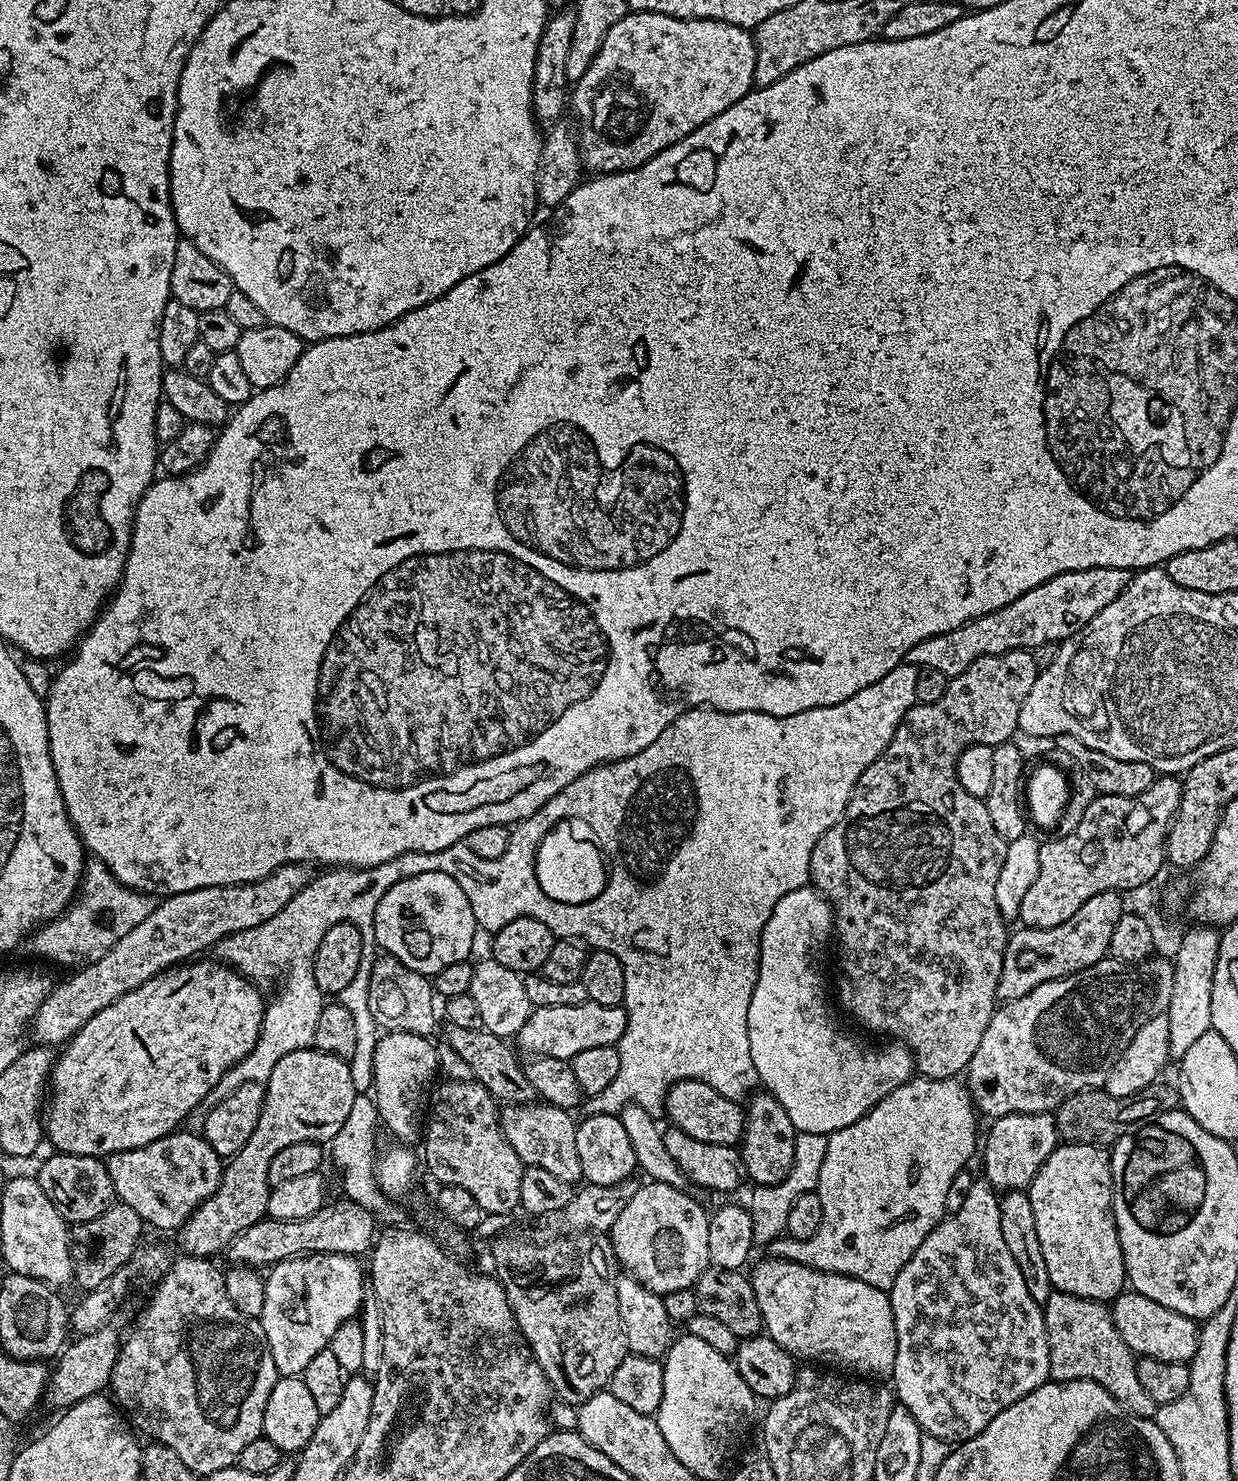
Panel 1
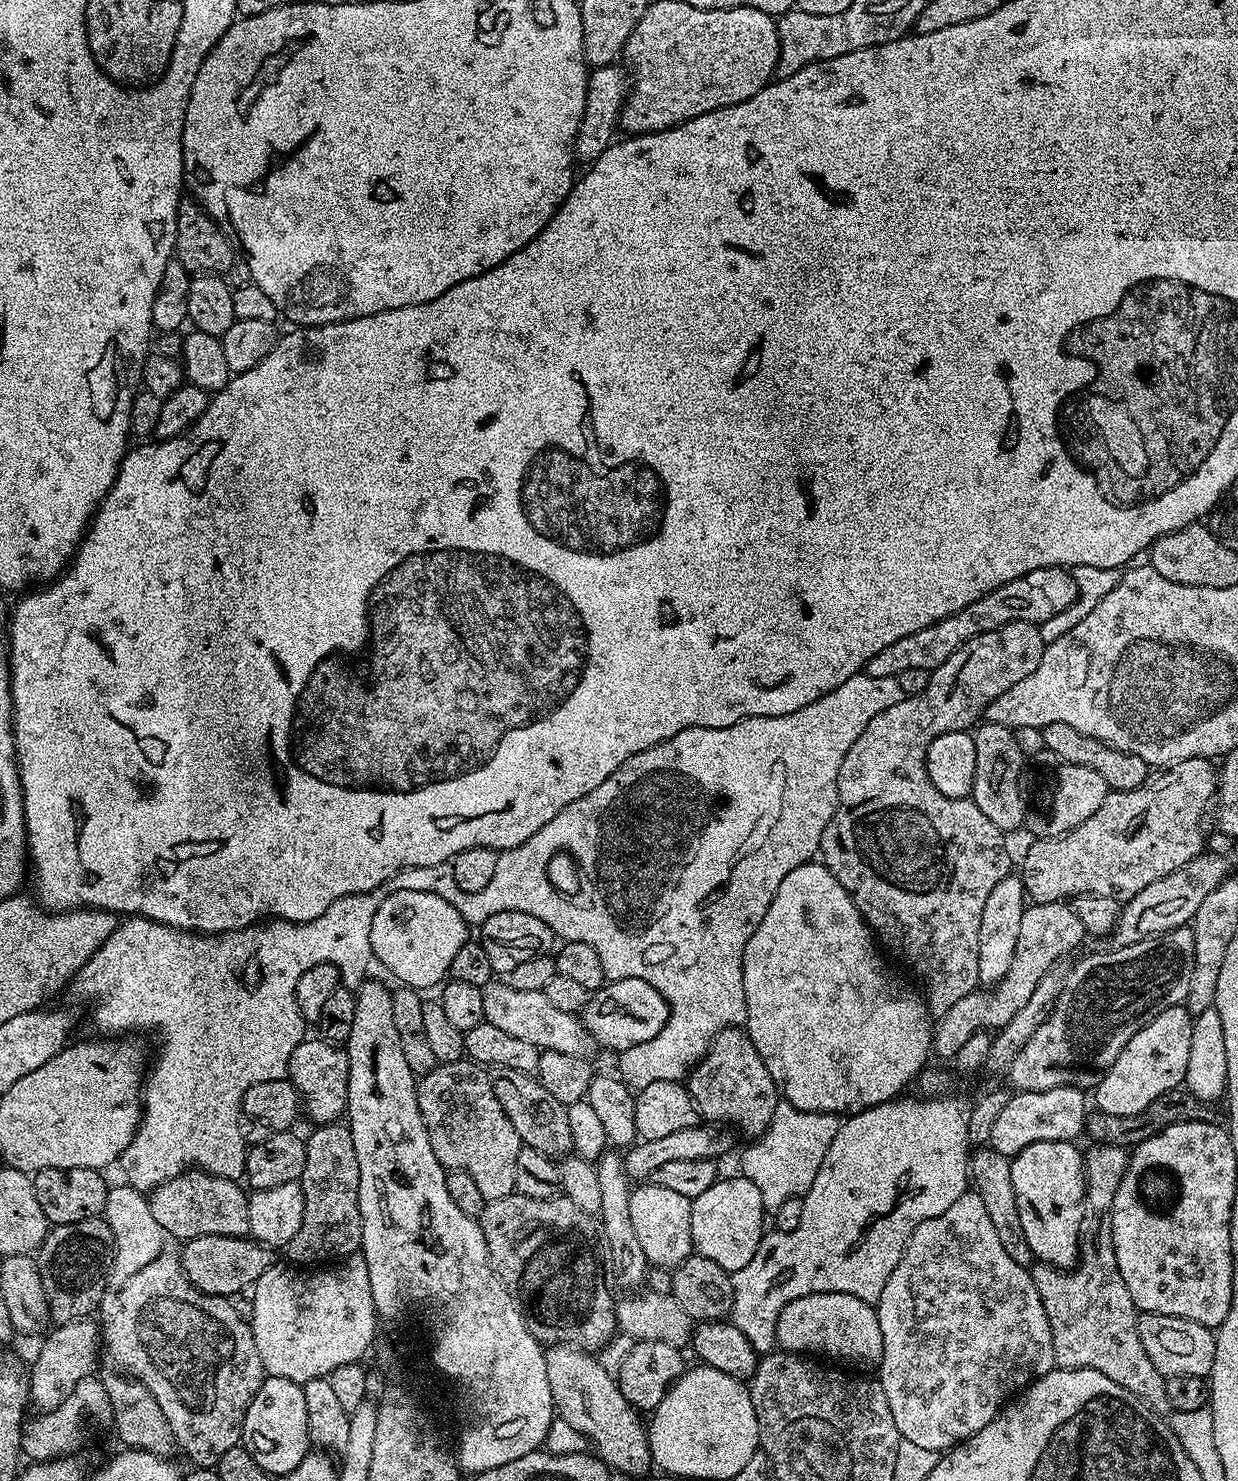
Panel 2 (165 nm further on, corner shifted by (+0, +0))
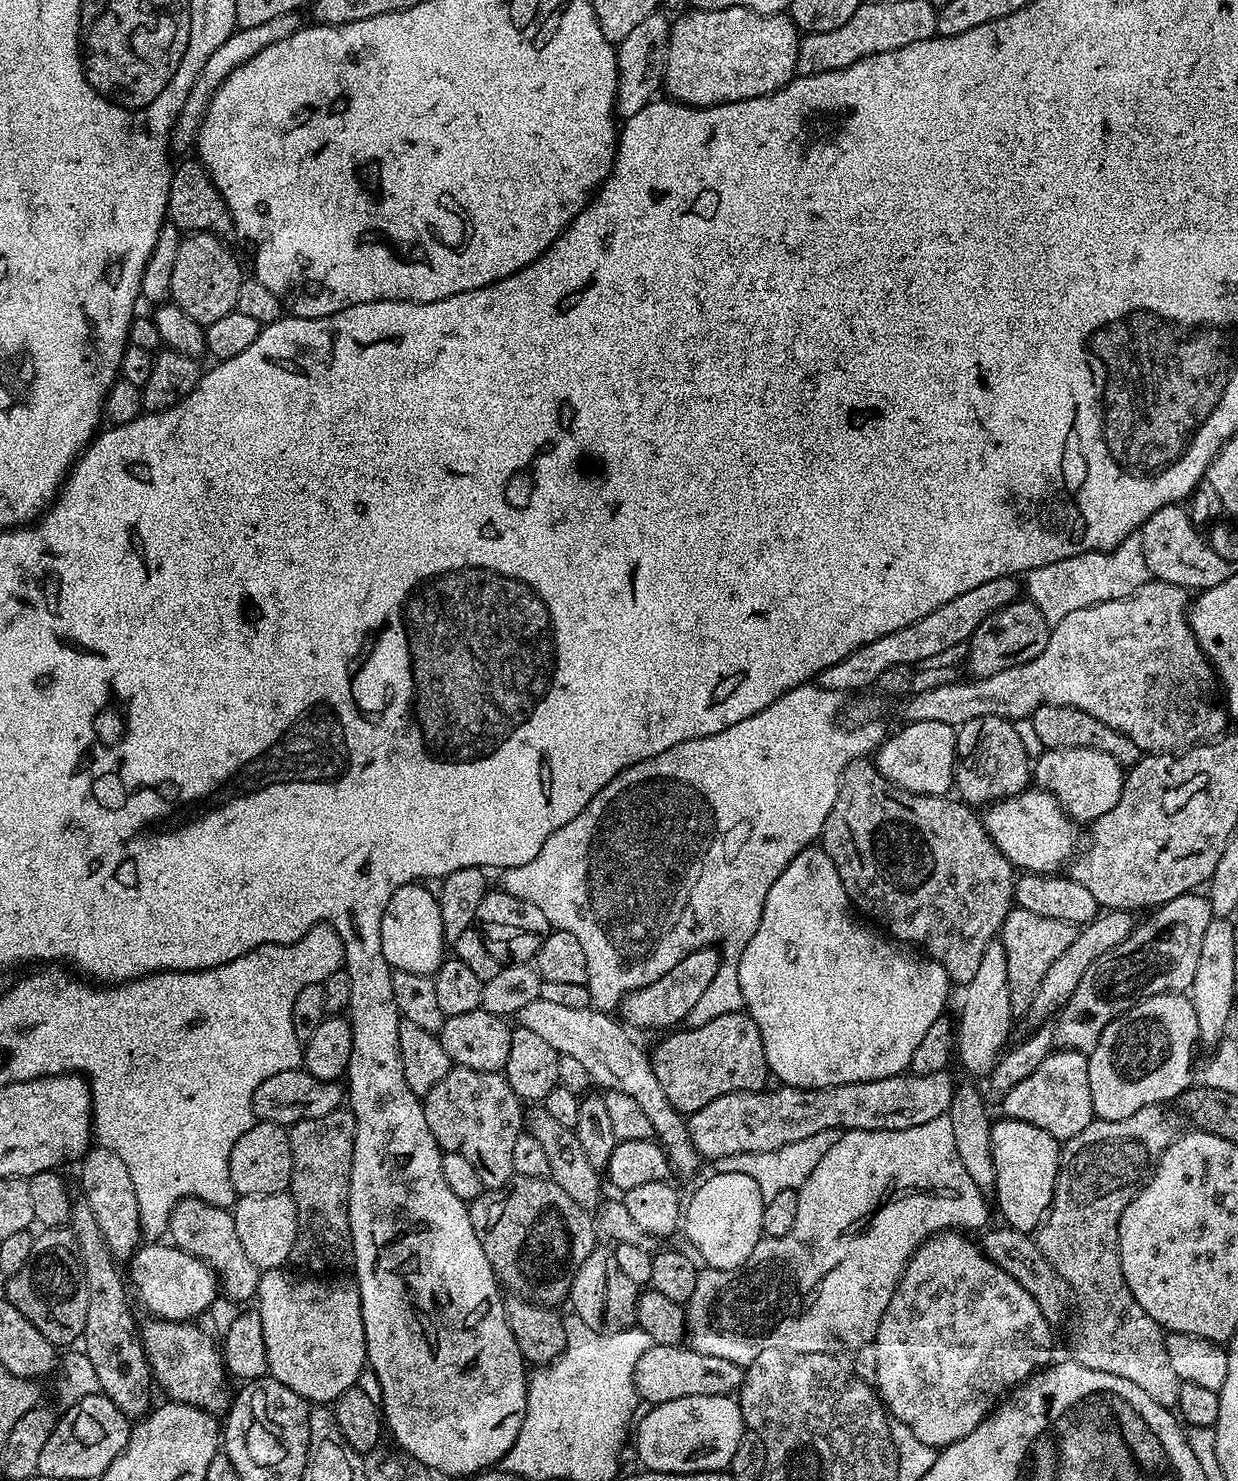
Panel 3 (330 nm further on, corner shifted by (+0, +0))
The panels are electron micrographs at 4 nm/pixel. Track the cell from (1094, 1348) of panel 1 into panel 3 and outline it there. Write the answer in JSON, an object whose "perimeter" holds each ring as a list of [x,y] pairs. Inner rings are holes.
{"perimeter":[[[1151,1104],[1138,1110],[1138,1114],[1130,1114],[1130,1118],[1118,1118],[1118,1122],[1093,1119],[1082,1134],[1074,1134],[1074,1138],[1063,1141],[1052,1206],[1036,1229],[1034,1239],[1046,1262],[1050,1262],[1052,1269],[1068,1283],[1068,1291],[1074,1297],[1074,1315],[1066,1324],[1068,1344],[1072,1347],[1071,1359],[1090,1370],[1118,1374],[1118,1378],[1134,1382],[1134,1386],[1154,1398],[1158,1406],[1172,1410],[1178,1402],[1182,1382],[1178,1374],[1174,1374],[1174,1366],[1170,1366],[1170,1354],[1166,1354],[1166,1333],[1138,1302],[1134,1302],[1134,1294],[1130,1294],[1130,1286],[1126,1286],[1122,1274],[1118,1246],[1118,1226],[1126,1206],[1130,1206],[1132,1199],[1144,1189],[1144,1183],[1152,1177],[1162,1154],[1178,1135],[1177,1113],[1168,1108],[1171,1107]]]}

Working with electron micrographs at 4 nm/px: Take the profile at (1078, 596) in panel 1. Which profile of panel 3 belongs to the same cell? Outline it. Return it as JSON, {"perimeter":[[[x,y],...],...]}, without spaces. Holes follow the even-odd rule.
{"perimeter":[[[999,576],[990,578],[990,582],[982,582],[982,586],[974,586],[974,590],[966,590],[966,594],[958,594],[958,598],[950,598],[946,606],[938,606],[934,614],[926,614],[926,618],[918,618],[910,626],[902,626],[902,630],[894,630],[894,634],[886,634],[886,638],[874,638],[866,646],[846,654],[842,662],[834,662],[834,666],[826,666],[820,671],[818,683],[826,690],[834,690],[841,694],[860,692],[863,688],[872,688],[878,682],[878,677],[890,666],[911,664],[915,666],[924,658],[942,654],[950,646],[958,643],[967,644],[971,640],[974,630],[990,618],[998,610],[1015,600],[1021,599],[1022,584],[1016,576]]]}

